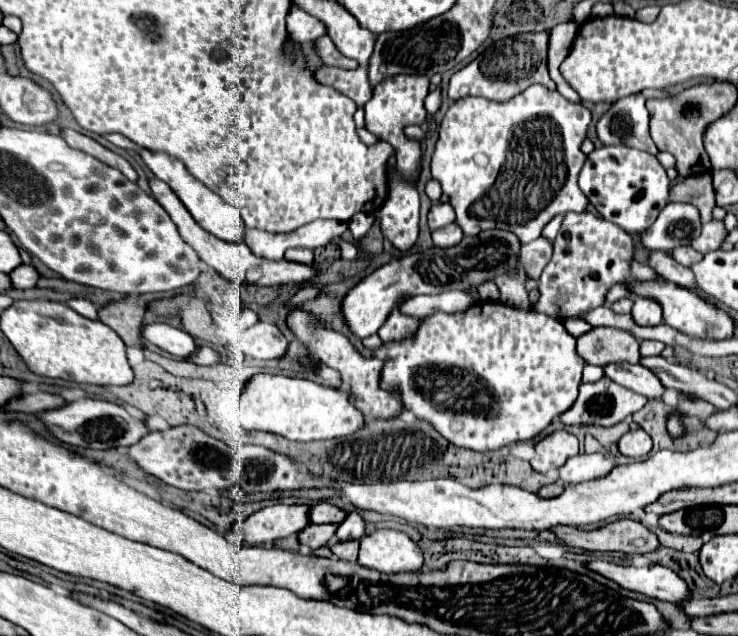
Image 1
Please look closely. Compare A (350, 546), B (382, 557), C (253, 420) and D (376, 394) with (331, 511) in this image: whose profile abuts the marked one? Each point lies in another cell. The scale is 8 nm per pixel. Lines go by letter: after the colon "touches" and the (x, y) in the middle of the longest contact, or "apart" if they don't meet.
A: apart
B: apart
C: apart
D: apart

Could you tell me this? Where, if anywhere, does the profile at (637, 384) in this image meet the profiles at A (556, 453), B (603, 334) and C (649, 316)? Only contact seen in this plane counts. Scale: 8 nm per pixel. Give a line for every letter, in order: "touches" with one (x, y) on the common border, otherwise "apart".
A: apart
B: touches (621, 361)
C: apart

